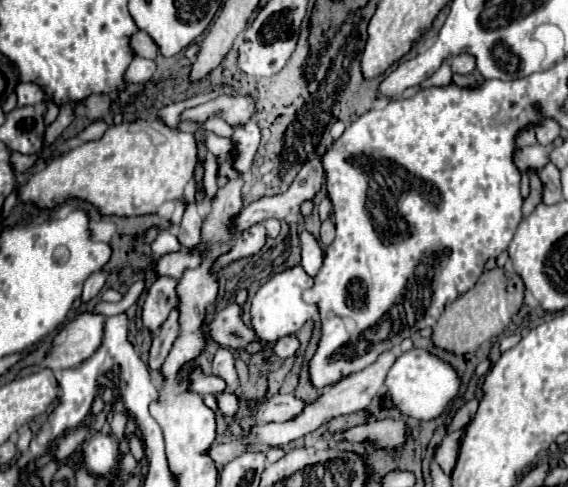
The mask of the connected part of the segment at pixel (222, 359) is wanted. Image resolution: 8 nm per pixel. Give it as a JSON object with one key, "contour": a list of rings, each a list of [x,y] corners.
{"contour":[[[220,347],[214,355],[214,361],[212,361],[212,373],[222,377],[228,385],[232,385],[234,381],[238,381],[238,375],[236,375],[236,369],[234,369],[234,357],[230,353],[230,349],[226,347]]]}

